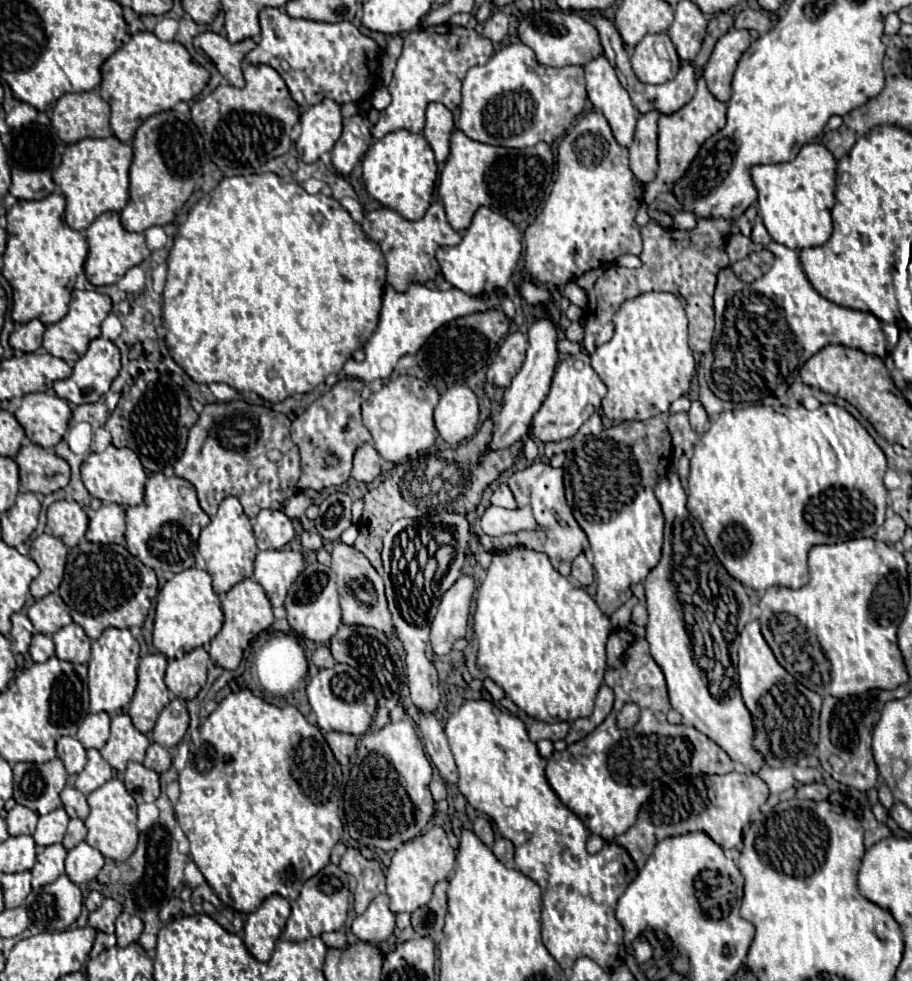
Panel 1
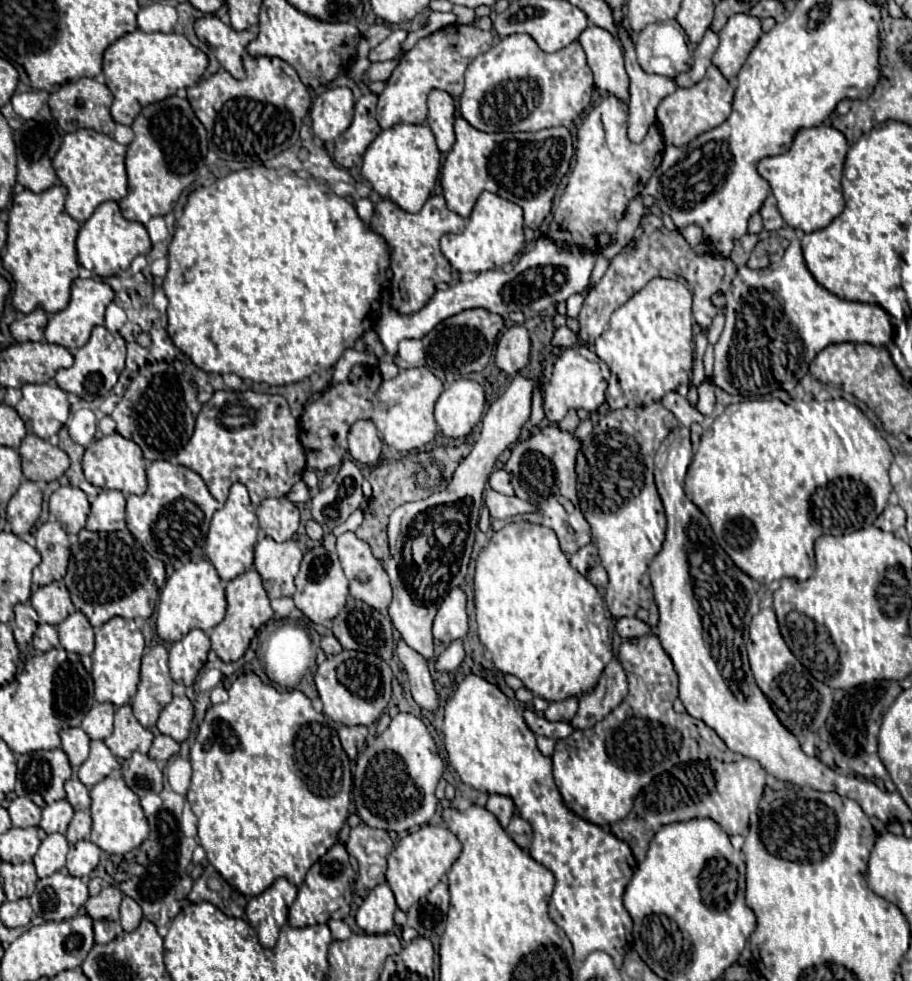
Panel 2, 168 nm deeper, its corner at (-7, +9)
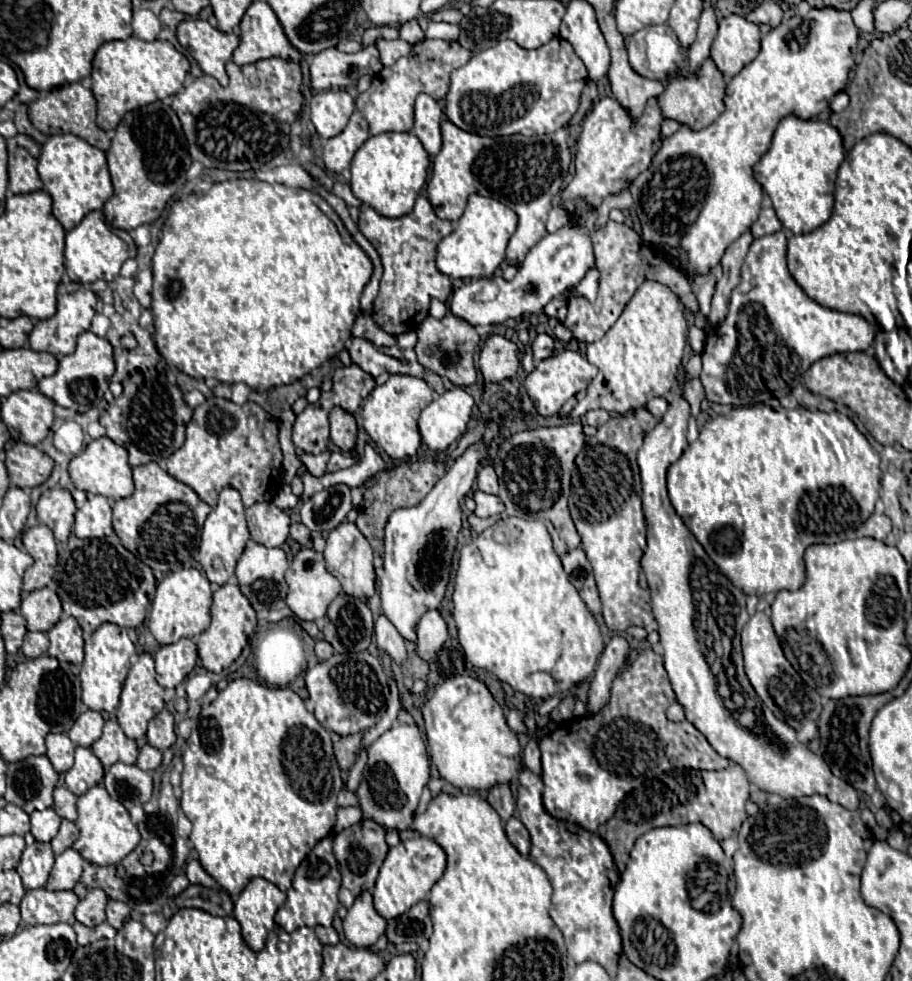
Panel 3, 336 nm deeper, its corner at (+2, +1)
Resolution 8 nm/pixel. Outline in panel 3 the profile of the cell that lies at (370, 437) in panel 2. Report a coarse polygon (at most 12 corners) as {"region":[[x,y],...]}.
{"region":[[341,407],[329,413],[331,441],[343,451],[357,443],[355,417]]}

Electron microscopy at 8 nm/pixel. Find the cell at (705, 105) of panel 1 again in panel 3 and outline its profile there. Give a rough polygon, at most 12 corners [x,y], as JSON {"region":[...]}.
{"region":[[709,57],[695,75],[671,77],[663,117],[693,129],[725,111],[725,77]]}

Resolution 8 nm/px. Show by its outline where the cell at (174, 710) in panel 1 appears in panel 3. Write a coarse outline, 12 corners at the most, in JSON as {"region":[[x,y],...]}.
{"region":[[173,713],[149,721],[147,739],[159,751],[175,743]]}

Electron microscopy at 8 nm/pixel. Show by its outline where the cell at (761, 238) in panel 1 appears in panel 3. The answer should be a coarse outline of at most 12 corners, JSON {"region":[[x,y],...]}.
{"region":[[773,207],[761,209],[753,223],[753,237],[779,231],[779,217]]}

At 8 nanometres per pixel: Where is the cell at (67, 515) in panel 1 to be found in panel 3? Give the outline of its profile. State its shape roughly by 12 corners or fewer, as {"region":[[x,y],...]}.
{"region":[[47,489],[37,519],[67,541],[75,501],[67,489]]}

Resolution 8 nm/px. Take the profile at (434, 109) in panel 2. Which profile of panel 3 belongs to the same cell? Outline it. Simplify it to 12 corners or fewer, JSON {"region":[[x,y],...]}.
{"region":[[427,93],[415,99],[413,135],[429,155],[441,149],[441,107]]}

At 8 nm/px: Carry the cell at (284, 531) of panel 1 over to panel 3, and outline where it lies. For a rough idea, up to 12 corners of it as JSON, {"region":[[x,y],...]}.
{"region":[[273,503],[247,509],[251,539],[279,547],[289,515]]}

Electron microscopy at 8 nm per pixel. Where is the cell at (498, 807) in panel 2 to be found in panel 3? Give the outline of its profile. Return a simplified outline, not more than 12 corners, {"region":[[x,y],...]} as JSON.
{"region":[[495,785],[485,799],[507,821],[515,811],[509,785]]}

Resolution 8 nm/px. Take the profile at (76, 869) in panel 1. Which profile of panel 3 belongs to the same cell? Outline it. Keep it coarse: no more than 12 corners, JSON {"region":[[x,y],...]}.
{"region":[[73,849],[55,857],[45,887],[73,889],[83,873],[83,857]]}

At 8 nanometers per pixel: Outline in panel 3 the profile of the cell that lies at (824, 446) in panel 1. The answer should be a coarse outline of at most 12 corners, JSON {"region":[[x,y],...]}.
{"region":[[806,387],[705,423],[669,499],[745,595],[855,537],[879,455]]}

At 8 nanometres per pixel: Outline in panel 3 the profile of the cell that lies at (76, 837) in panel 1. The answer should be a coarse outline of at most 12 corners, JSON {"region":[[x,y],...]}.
{"region":[[63,819],[57,837],[51,841],[55,855],[75,843],[79,829]]}

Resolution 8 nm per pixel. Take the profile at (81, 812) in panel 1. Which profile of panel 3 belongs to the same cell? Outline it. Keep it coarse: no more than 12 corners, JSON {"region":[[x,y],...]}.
{"region":[[69,789],[53,791],[53,809],[59,817],[77,819],[77,797]]}

